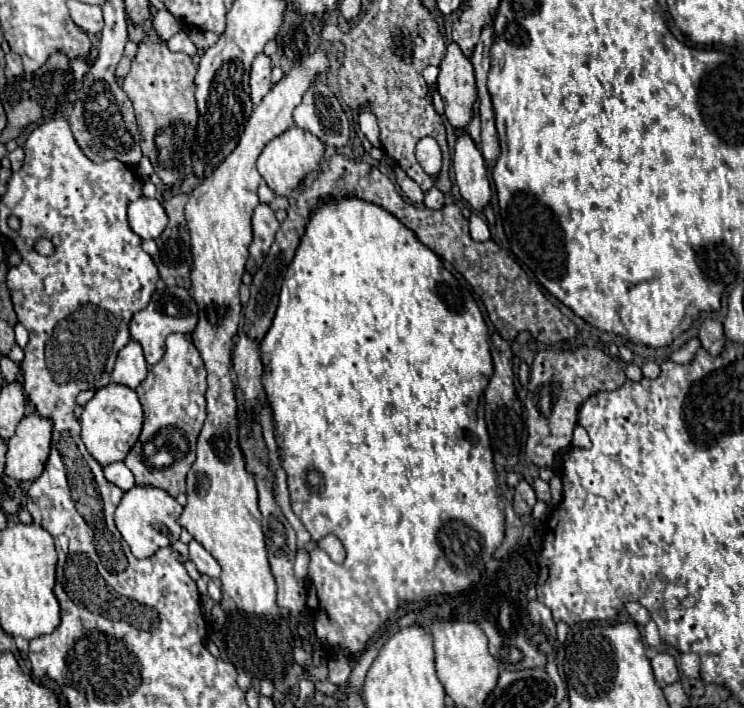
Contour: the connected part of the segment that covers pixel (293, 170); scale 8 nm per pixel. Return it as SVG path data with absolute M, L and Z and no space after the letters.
M292 126L290 130L268 142L268 146L262 150L258 158L258 172L276 194L290 198L308 176L320 172L322 162L324 162L324 144L316 140L316 136L312 136L310 132Z

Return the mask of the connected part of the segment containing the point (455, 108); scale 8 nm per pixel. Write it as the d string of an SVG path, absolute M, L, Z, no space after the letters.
M456 42L446 46L436 88L446 104L448 122L456 128L466 128L472 118L472 104L476 100L476 82L472 62Z

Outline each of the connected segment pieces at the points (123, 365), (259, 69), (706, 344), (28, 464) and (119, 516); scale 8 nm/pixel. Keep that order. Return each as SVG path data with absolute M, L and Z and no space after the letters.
M130 340L120 352L118 360L112 372L112 382L116 384L128 384L130 388L136 388L144 376L148 374L148 366L144 360L142 346L136 340Z
M258 54L254 64L252 64L252 72L250 72L250 98L252 104L258 106L260 100L264 98L264 94L272 88L270 82L270 58L266 54Z
M704 320L704 324L700 326L700 334L698 334L702 348L708 350L712 356L718 356L724 350L726 344L726 336L722 330L722 322L720 320Z
M38 414L26 416L8 440L6 474L16 480L36 480L50 456L52 420Z
M134 486L128 490L116 510L116 526L122 534L122 538L128 542L132 554L136 558L148 558L156 550L164 546L172 546L180 538L180 524L176 522L182 514L182 506L168 496L160 488L150 488L150 486Z

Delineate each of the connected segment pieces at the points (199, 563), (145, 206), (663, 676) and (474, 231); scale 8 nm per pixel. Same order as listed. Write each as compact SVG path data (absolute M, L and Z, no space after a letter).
M192 540L188 546L190 546L190 560L196 564L198 572L206 574L210 578L218 578L220 576L220 564L212 558L212 554L208 554L204 550L204 546L198 544L196 540Z
M142 196L128 206L128 222L142 240L154 240L164 232L168 216L156 198Z
M664 652L656 654L652 658L652 670L654 670L654 676L658 680L658 686L668 686L668 684L674 684L680 680L676 662L670 654L664 654Z
M478 214L469 218L470 235L474 241L485 242L490 239L490 230L487 221Z

